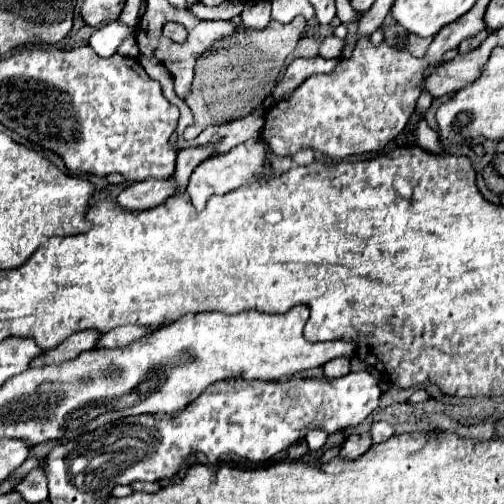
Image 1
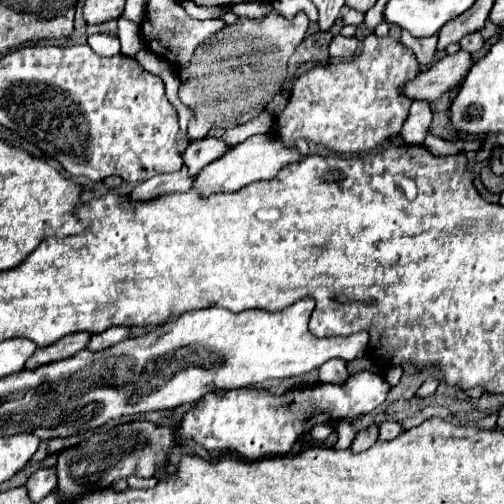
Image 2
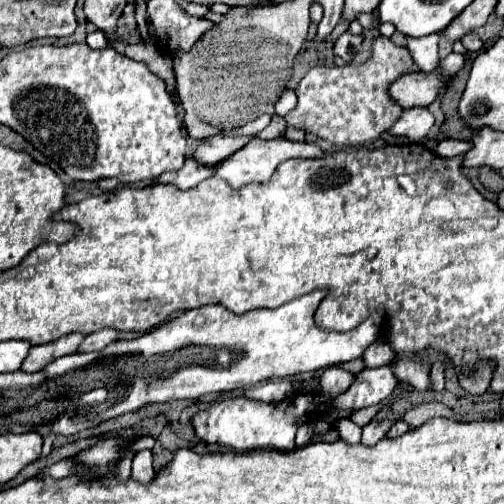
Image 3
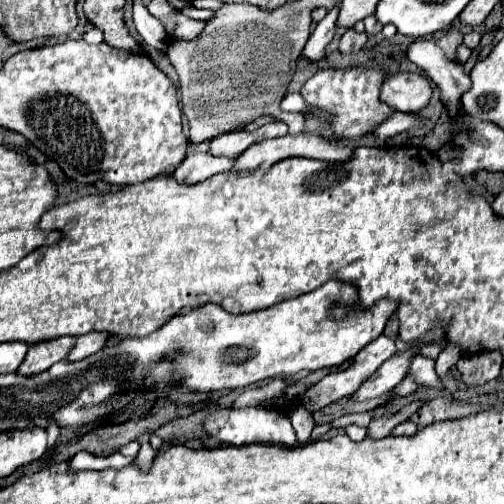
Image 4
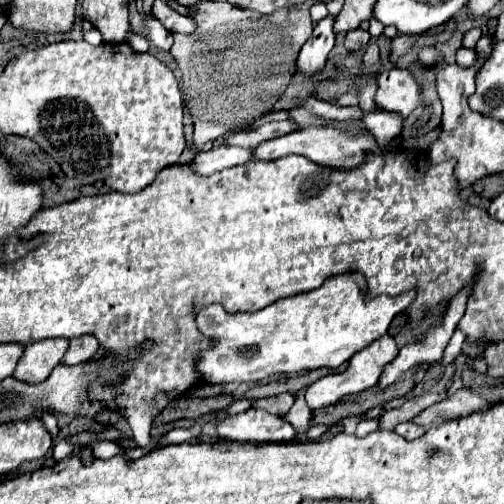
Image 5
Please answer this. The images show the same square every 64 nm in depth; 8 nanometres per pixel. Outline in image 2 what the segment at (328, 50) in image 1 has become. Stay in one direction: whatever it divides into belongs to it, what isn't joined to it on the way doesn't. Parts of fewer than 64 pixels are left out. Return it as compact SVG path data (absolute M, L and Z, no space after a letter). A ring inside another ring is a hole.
M334 36L332 44L330 44L330 56L336 60L350 60L356 54L358 48L358 40L346 38L346 36Z

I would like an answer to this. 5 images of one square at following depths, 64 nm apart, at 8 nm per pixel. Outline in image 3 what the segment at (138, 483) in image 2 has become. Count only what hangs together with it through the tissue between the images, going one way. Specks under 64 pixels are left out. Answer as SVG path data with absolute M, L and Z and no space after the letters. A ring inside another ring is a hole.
M140 450L132 462L132 478L138 482L150 482L154 478L152 468L152 450Z

